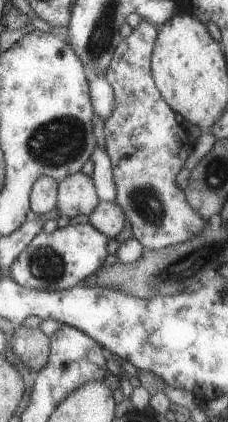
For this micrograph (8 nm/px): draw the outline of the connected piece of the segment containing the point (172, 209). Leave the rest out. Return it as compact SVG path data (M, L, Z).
M142 19L140 24L121 40L106 74L115 90L117 102L115 113L105 122L106 149L115 165L113 171L118 191L116 201L126 211L134 236L142 242L146 250L160 250L185 243L200 234L207 222L189 203L185 189L178 183L178 176L184 169L192 142L190 142L191 136L187 124L178 122L177 112L163 97L153 76L151 60L159 32L160 25L153 25L151 21Z

